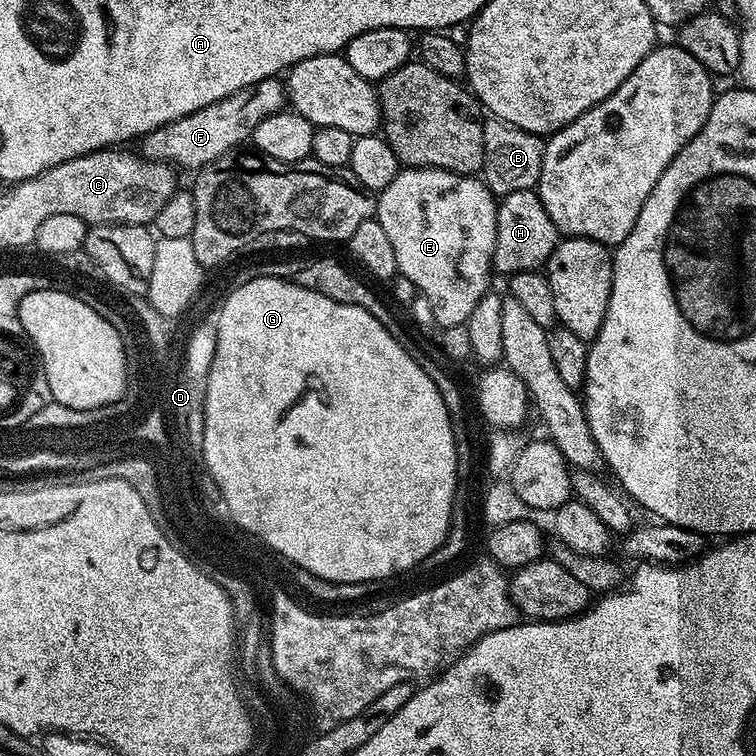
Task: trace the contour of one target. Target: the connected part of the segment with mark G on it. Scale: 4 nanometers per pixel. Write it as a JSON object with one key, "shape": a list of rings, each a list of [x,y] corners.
{"shape":[[[256,274],[253,275],[253,282],[248,288],[238,289],[236,296],[223,297],[220,317],[215,317],[214,320],[217,330],[216,368],[210,375],[212,389],[210,389],[210,410],[206,420],[205,439],[207,462],[212,464],[212,472],[216,479],[220,480],[222,492],[228,496],[228,504],[233,504],[236,511],[236,520],[246,522],[247,528],[252,528],[252,532],[260,532],[260,536],[264,536],[264,540],[268,540],[271,544],[276,544],[276,549],[280,552],[288,552],[288,556],[300,560],[300,564],[308,564],[308,568],[312,568],[312,572],[324,572],[324,576],[336,576],[336,583],[339,586],[364,586],[367,580],[384,580],[387,576],[396,576],[399,572],[408,572],[412,567],[420,566],[428,555],[434,554],[442,546],[443,540],[447,538],[448,527],[451,524],[451,499],[454,498],[455,488],[458,485],[456,478],[456,439],[452,429],[452,415],[449,414],[446,402],[442,398],[438,386],[434,386],[430,374],[426,374],[426,370],[422,370],[422,366],[418,366],[415,355],[411,351],[408,353],[403,348],[405,345],[394,339],[386,330],[386,326],[382,326],[382,322],[378,322],[378,318],[374,318],[374,314],[370,314],[353,304],[334,302],[314,290],[304,288],[291,279],[288,280],[279,280],[276,276]]]}

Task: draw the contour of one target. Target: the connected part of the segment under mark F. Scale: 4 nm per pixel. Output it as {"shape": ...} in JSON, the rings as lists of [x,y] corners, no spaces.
{"shape":[[[271,76],[257,84],[246,86],[218,102],[210,102],[210,106],[202,106],[202,110],[194,110],[194,114],[186,114],[158,130],[139,137],[138,152],[146,160],[158,160],[180,170],[199,170],[222,154],[239,149],[243,145],[240,143],[251,137],[258,122],[285,111],[285,108],[285,81]]]}

